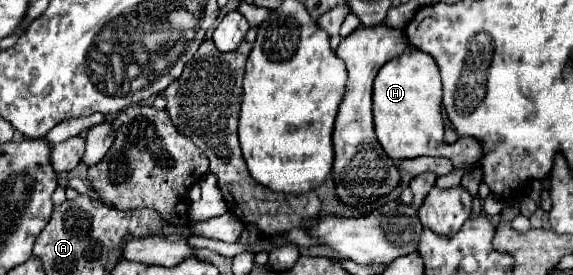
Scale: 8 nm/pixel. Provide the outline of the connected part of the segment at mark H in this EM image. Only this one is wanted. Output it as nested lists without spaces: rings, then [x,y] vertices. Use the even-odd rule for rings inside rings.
[[[417,48],[403,52],[389,60],[377,74],[373,84],[373,120],[379,144],[391,160],[417,158],[417,156],[445,156],[455,168],[467,168],[483,158],[483,144],[465,138],[453,144],[443,140],[445,122],[441,116],[441,94],[443,84],[439,66],[431,56]]]

